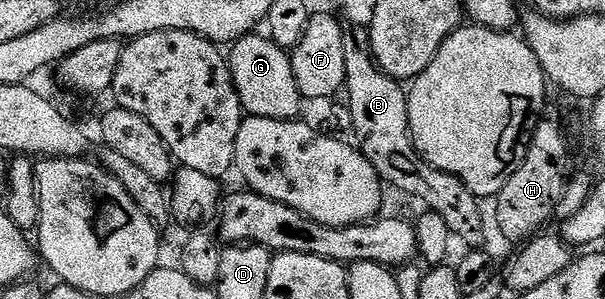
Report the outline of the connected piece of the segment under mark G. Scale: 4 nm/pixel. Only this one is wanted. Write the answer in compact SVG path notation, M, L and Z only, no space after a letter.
M262 33L246 35L229 48L228 62L246 115L273 119L298 119L301 116L304 100L292 73L287 48L276 46Z

